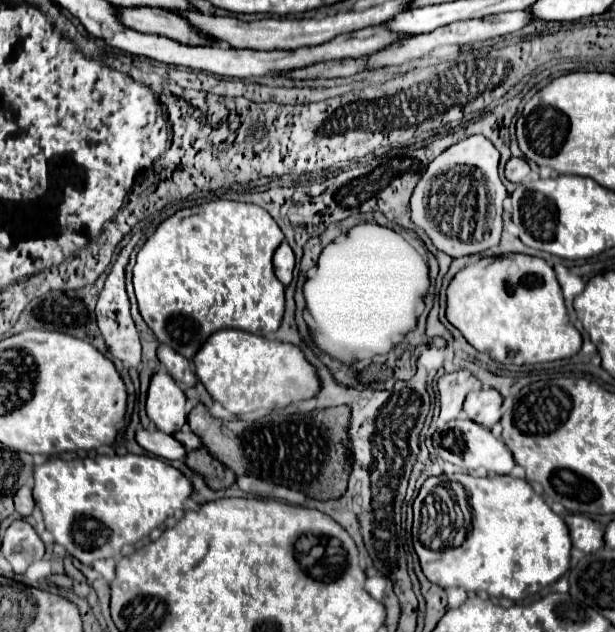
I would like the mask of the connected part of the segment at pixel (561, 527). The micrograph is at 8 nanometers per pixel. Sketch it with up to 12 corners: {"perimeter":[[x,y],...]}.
{"perimeter":[[466,469],[473,529],[414,545],[441,587],[519,601],[569,569],[565,521],[525,481]]}

